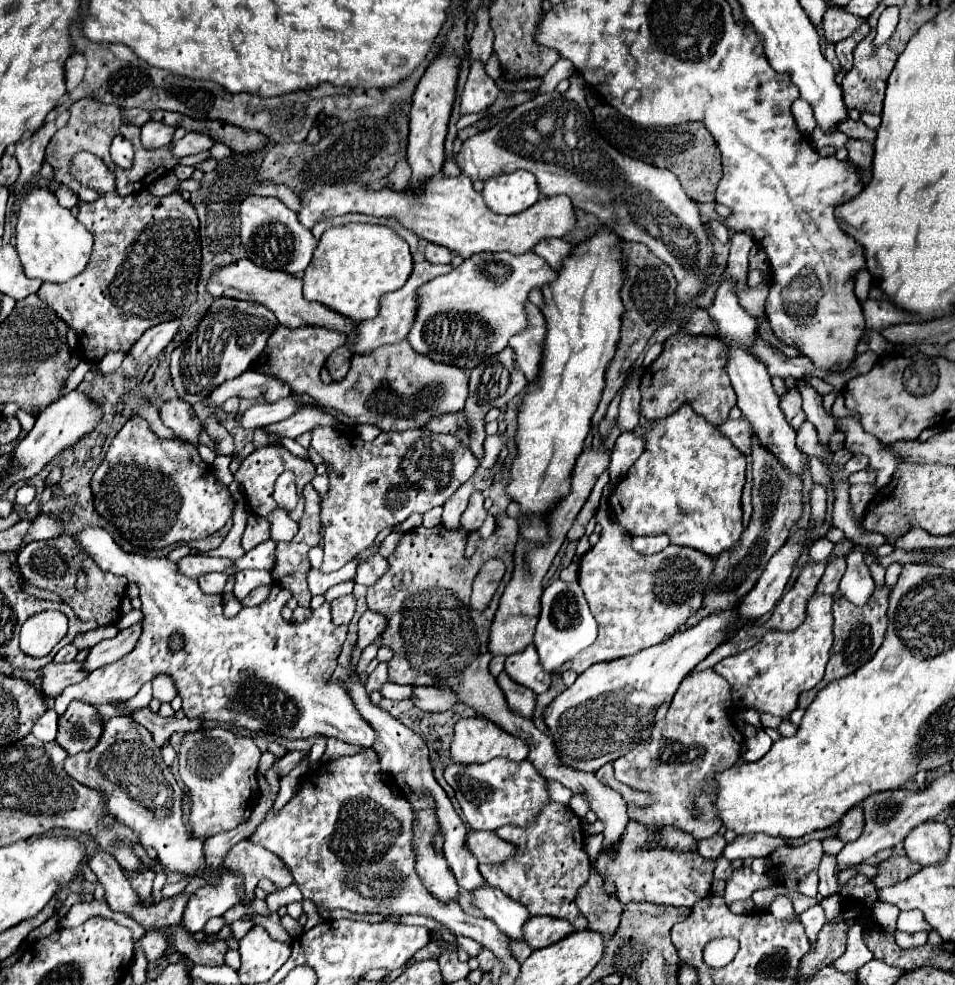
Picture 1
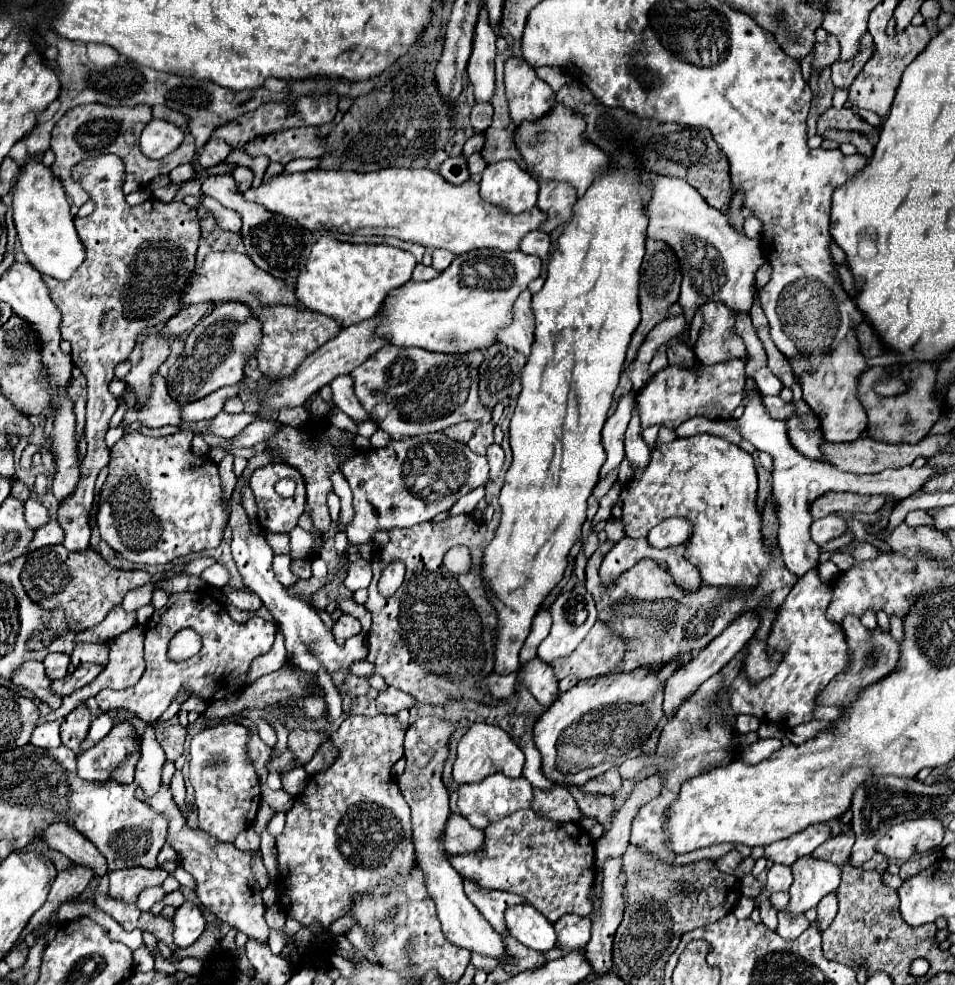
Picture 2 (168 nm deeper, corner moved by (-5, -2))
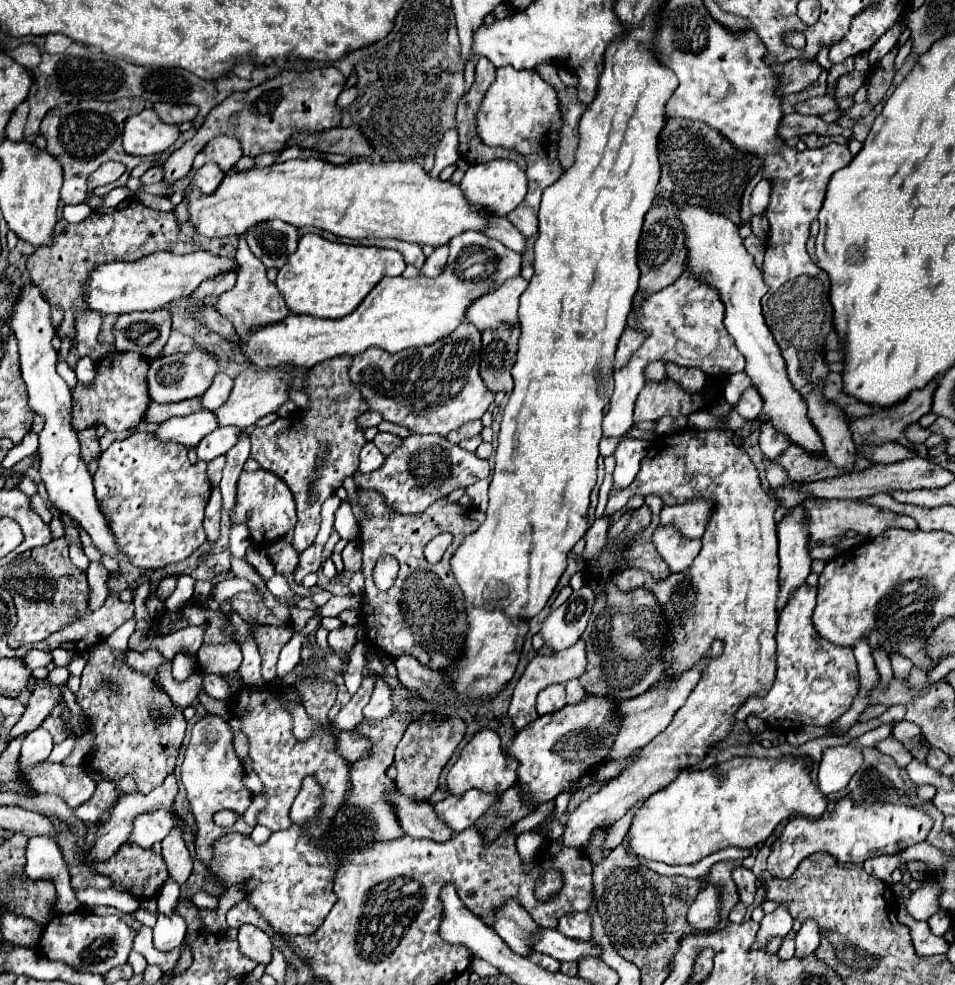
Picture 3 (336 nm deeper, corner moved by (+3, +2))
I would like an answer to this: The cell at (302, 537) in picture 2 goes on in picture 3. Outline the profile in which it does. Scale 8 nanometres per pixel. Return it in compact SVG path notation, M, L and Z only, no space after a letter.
M330 495L330 497L328 497L328 499L323 503L321 508L320 533L318 533L318 537L316 537L316 541L314 541L314 543L324 545L324 543L328 541L330 531L332 531L332 527L334 527L334 515L336 515L336 511L338 511L340 503L341 499L338 495Z

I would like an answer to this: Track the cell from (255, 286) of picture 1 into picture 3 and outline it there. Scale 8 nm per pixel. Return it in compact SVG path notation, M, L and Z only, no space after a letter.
M162 251L162 253L146 255L146 257L142 257L134 263L126 263L126 261L102 263L102 265L94 267L94 273L88 275L88 285L84 289L84 299L86 299L86 303L92 311L98 311L102 315L106 315L106 313L120 315L120 313L132 313L132 311L154 311L158 307L164 307L168 303L176 303L176 301L188 297L202 281L210 279L210 277L216 277L216 275L220 275L224 271L230 271L230 269L238 269L236 259L216 257L216 255L206 253L206 251L196 251L196 253L190 253L190 255L174 255L170 251Z

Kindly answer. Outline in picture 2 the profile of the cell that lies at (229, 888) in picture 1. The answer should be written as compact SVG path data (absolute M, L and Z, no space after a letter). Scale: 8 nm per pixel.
M186 901L182 907L176 909L172 923L174 923L174 943L178 947L192 945L206 927L202 909L190 901Z

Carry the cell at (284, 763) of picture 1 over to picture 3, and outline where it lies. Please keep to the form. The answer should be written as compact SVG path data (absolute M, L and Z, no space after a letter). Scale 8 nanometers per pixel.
M340 731L338 733L338 749L350 763L354 763L354 761L366 757L366 753L372 749L372 745L366 737L358 735L356 731Z

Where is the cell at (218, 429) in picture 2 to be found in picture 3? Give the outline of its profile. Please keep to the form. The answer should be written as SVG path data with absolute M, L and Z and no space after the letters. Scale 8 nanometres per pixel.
M200 409L186 417L172 417L154 431L154 437L160 441L174 441L184 447L196 447L202 437L206 437L212 429L216 429L216 417L212 411Z

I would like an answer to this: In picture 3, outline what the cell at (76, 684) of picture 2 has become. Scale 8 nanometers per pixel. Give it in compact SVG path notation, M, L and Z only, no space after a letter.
M56 685L54 689L42 687L42 689L36 689L36 691L30 695L22 719L20 719L20 721L14 725L14 729L10 731L10 741L16 739L16 737L20 737L20 735L28 735L28 733L32 733L34 729L40 727L40 723L50 715L52 707L58 703L58 699L60 699L60 689L62 689L62 687L58 687L58 685Z

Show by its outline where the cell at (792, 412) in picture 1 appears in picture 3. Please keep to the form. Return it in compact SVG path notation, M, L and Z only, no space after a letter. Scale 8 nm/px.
M748 387L740 401L734 405L734 409L744 417L744 419L756 419L758 413L762 411L762 399L754 387Z

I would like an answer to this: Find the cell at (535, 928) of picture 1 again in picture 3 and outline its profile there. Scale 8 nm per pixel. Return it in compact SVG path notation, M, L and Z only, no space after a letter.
M570 913L564 915L558 923L558 931L572 939L590 941L592 939L592 917L588 913Z

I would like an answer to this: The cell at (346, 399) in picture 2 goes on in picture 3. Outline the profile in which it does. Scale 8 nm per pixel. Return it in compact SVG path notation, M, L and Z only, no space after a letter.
M366 411L366 413L362 413L362 415L358 417L360 427L378 427L382 421L384 421L384 419L382 419L378 413L374 413L374 411Z

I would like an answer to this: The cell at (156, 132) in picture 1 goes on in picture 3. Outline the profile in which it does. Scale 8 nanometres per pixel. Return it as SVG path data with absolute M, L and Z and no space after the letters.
M146 107L142 113L132 115L126 121L122 143L124 151L130 155L156 155L174 145L180 131L176 125L160 121L152 107Z

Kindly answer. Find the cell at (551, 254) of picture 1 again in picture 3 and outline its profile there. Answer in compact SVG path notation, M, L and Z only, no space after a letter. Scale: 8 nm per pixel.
M490 217L486 229L482 231L486 237L500 241L504 247L522 253L526 249L526 237L506 219L506 217Z

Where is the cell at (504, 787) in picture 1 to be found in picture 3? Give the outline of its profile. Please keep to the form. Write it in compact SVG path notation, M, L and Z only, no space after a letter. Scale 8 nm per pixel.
M470 789L466 795L456 797L448 795L440 803L434 805L434 811L440 821L444 821L454 833L460 833L476 823L476 819L488 811L498 801L498 795L482 793L476 789Z

